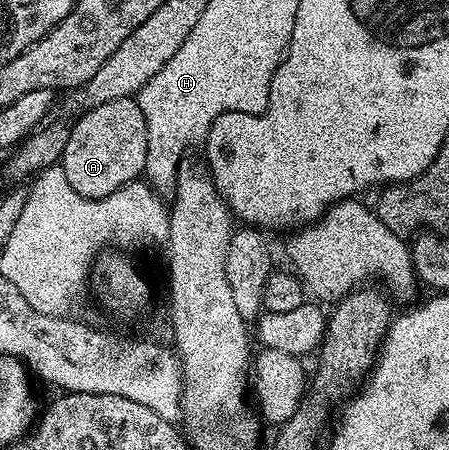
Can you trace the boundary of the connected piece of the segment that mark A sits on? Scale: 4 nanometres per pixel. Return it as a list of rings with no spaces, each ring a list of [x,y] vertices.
[[[135,98],[106,101],[97,107],[87,108],[83,114],[76,124],[71,124],[62,166],[66,181],[70,181],[74,193],[82,193],[82,197],[87,199],[104,199],[114,193],[114,189],[122,189],[122,185],[137,182],[143,176],[146,165],[146,117],[142,117],[142,109]]]

